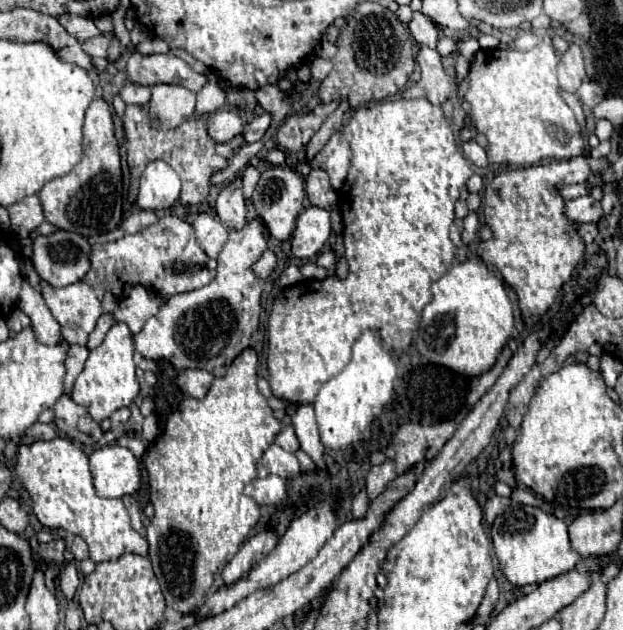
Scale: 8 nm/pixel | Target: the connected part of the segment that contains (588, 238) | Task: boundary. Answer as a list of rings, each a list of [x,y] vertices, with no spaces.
[[[593,223],[591,225],[579,225],[577,233],[585,241],[585,245],[591,245],[593,239],[595,239],[595,235],[597,235],[597,225],[593,225]]]

